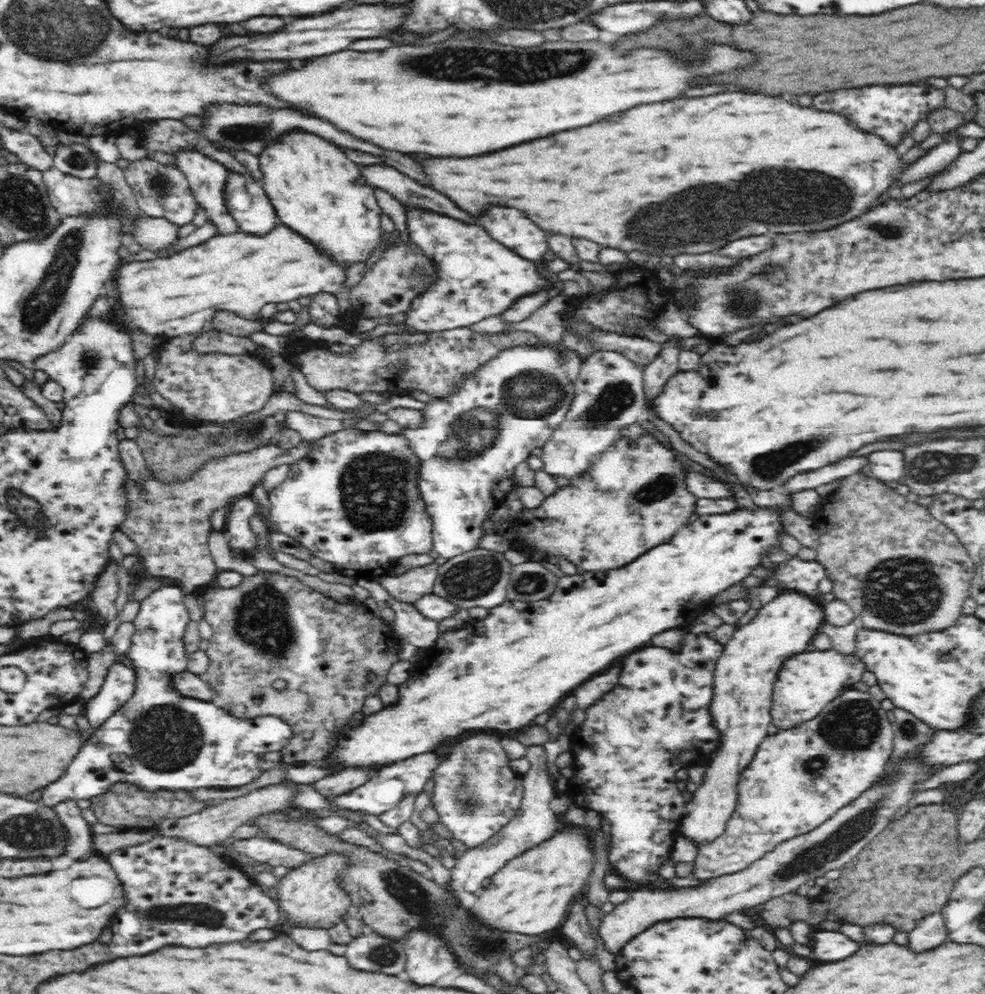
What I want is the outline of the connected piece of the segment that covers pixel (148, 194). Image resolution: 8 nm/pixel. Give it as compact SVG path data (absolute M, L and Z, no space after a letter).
M148 158L132 161L125 169L124 176L132 189L138 208L148 218L162 218L176 227L186 226L194 220L200 210L200 203L194 197L186 175L175 163L160 163Z

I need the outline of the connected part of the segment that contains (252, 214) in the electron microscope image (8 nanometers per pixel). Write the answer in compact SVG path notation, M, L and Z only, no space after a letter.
M229 171L223 197L228 214L242 231L267 233L278 224L276 209L262 183L252 176Z

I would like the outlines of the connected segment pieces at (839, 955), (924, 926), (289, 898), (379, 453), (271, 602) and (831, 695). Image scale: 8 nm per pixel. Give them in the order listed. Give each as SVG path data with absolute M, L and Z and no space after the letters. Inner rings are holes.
M822 932L816 938L816 954L822 960L838 962L860 950L860 944L840 932Z
M932 913L922 918L922 922L910 931L910 948L922 952L936 948L940 944L944 944L948 940L948 927L946 927L946 919L942 913Z
M330 851L308 859L302 866L293 868L284 875L278 886L276 902L280 914L284 912L288 916L287 926L306 925L328 929L339 921L353 905L342 882L345 871L350 866L353 866L353 858L348 853Z
M348 428L333 432L317 440L317 446L310 450L308 458L291 466L289 476L269 492L270 519L268 525L278 526L280 532L292 537L302 546L309 550L314 556L323 561L332 563L336 572L342 576L358 579L374 579L386 575L390 569L398 564L399 559L411 554L428 554L433 550L433 520L429 510L426 509L426 501L422 499L421 490L418 489L418 478L421 477L422 459L414 453L410 447L410 439L404 433L393 433L381 431L360 431Z
M260 572L256 576L250 576L232 590L212 588L206 592L203 612L205 620L212 626L212 636L206 650L210 661L209 670L202 678L208 681L216 692L242 692L242 712L229 712L230 714L243 719L272 715L291 726L291 737L283 750L265 755L264 760L268 765L279 766L326 759L345 734L352 716L364 708L366 698L378 696L380 688L387 684L387 676L382 678L382 674L376 674L373 681L368 681L364 680L368 676L366 670L340 670L342 666L352 666L352 654L344 651L352 648L352 642L358 642L362 648L370 646L366 644L366 634L374 636L378 633L380 636L382 632L383 644L386 644L384 621L369 611L366 600L368 598L354 598L350 604L338 604L336 600L316 592L310 586L298 582L296 578L280 576L274 572ZM252 672L260 676L254 676L252 680ZM278 680L284 682L284 688L280 690L274 686Z
M832 648L790 656L784 662L782 670L778 672L778 682L774 684L774 708L772 708L774 726L786 730L810 718L816 718L828 702L852 690L854 684L862 680L862 674L866 671L866 664L860 660L856 652L844 654Z

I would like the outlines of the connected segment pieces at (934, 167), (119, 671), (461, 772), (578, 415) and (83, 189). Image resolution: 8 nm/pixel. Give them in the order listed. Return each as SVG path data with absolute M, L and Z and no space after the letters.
M952 136L952 138L948 138L944 144L936 146L934 150L928 150L928 154L924 154L924 156L918 158L916 162L910 163L909 168L902 174L902 184L894 186L889 193L881 198L881 202L886 201L890 196L896 195L901 186L924 180L925 178L932 177L944 169L947 169L962 153L958 143L960 139L962 138Z
M124 662L110 666L106 678L92 698L84 701L82 713L88 718L92 728L99 727L123 704L128 702L135 689L134 670Z
M472 734L464 740L456 740L442 748L442 758L433 770L432 806L438 812L440 822L452 832L452 839L460 841L466 849L477 849L490 842L510 820L516 818L523 799L522 776L510 769L510 760L506 749L496 734Z
M598 352L590 362L581 365L568 412L541 446L542 472L552 478L582 477L597 458L623 437L622 430L646 415L647 400L643 387L643 366L619 352Z
M54 164L43 170L43 180L51 205L61 216L94 213L102 202L98 180L75 178Z

